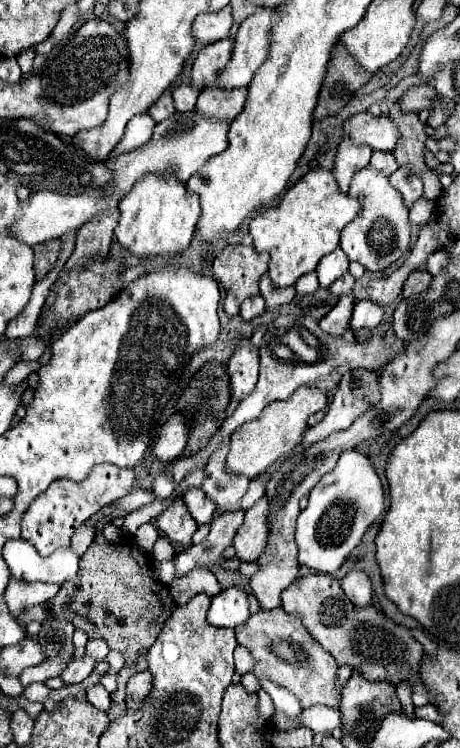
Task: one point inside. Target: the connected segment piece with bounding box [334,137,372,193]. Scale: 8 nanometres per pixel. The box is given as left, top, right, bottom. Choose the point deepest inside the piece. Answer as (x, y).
(350, 158)

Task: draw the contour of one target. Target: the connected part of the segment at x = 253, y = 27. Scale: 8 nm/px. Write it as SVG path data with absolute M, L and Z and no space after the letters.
M258 9L254 15L250 15L238 29L238 35L234 37L234 51L232 51L232 59L230 63L224 67L224 71L218 73L216 81L212 83L212 87L218 89L238 89L238 87L248 87L256 69L262 65L262 61L268 57L270 51L270 29L276 25L278 21L278 13L272 9Z

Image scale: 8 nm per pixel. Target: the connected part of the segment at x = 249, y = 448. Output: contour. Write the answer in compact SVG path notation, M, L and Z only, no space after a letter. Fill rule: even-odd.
M300 387L290 399L266 405L258 419L246 421L232 433L226 467L234 473L246 475L248 479L256 479L258 475L266 473L270 465L274 465L282 457L288 457L302 443L302 435L308 427L306 423L308 417L314 415L316 411L326 409L326 405L328 405L328 395L316 387Z

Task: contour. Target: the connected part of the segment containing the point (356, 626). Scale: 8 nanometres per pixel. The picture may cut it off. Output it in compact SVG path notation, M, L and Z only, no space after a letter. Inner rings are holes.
M330 575L300 577L284 591L282 609L286 613L300 615L308 633L316 641L320 641L320 645L336 659L338 667L348 665L352 667L352 671L360 671L360 675L364 675L372 683L388 681L394 687L406 681L414 689L416 681L420 681L420 671L424 661L422 645L410 635L406 627L384 617L372 605L362 609L354 607L346 599L344 591L340 589L340 583L334 577ZM364 619L372 619L372 621L364 621Z

